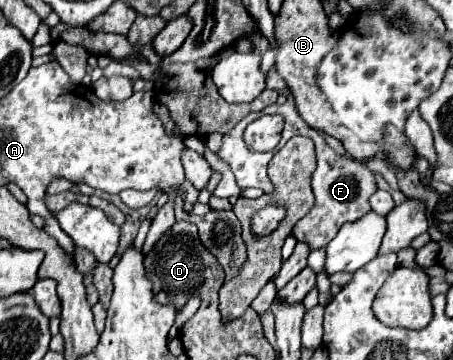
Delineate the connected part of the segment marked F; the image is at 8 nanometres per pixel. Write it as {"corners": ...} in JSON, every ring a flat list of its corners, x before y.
{"corners":[[291,97,287,99,285,105,277,105,277,103,275,103,275,105,265,107,265,109,259,111,259,113,265,113,265,115,267,115,267,113,283,113,285,129,283,129,283,137,281,137,277,149,281,149,281,147,283,147,291,137,295,137,295,135,311,137,313,143,315,143,315,151,317,151,317,169,315,169,315,173,313,173,315,207,309,211,309,215,305,215,299,223,295,223,293,235,297,237,297,241,307,241,311,249,323,247,325,243,329,243,329,241,337,235,337,231,339,231,339,227,341,227,343,223,355,221,355,219,359,219,361,215,365,215,365,213,371,209,371,207,369,207,369,197,371,197,373,191,377,189,375,177,373,177,373,173,371,173,365,165,361,165,361,163,357,163,357,161,353,161,353,159,345,159,345,157,341,157,341,155,337,155,337,153,323,141,323,137,321,137,313,127,309,127,309,125,297,115,297,109,293,107,293,99,291,99]]}

